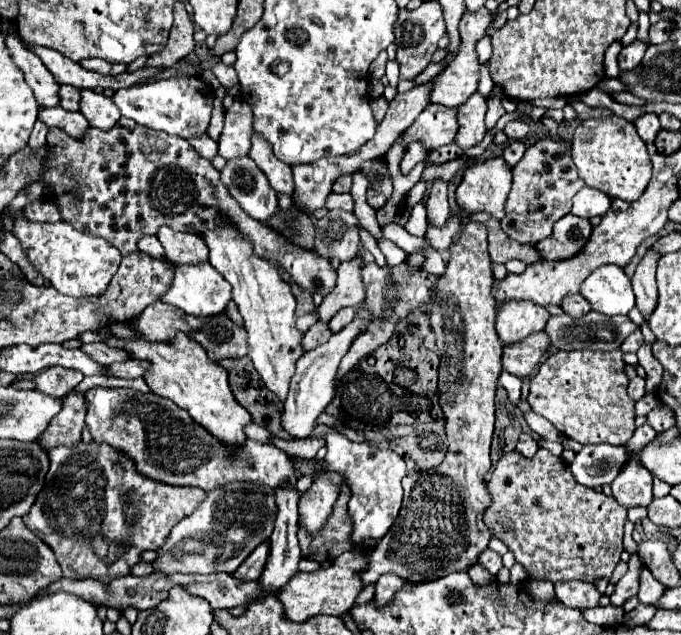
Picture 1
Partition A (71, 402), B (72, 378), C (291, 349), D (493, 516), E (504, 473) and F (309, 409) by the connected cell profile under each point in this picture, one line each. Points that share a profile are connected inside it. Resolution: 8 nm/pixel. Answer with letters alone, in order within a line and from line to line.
A
B
C
D E
F

